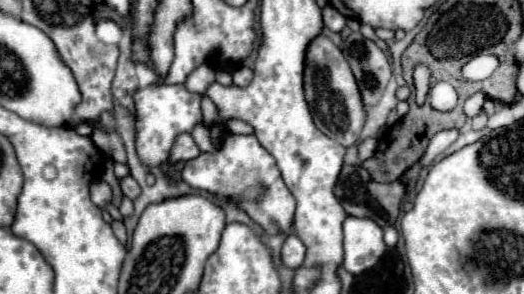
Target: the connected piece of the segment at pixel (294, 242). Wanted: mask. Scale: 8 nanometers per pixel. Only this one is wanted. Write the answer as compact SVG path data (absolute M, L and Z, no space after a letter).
M288 235L284 245L282 245L280 257L282 257L282 263L286 267L296 269L296 267L302 265L302 259L306 257L306 247L304 247L304 243L296 235Z

